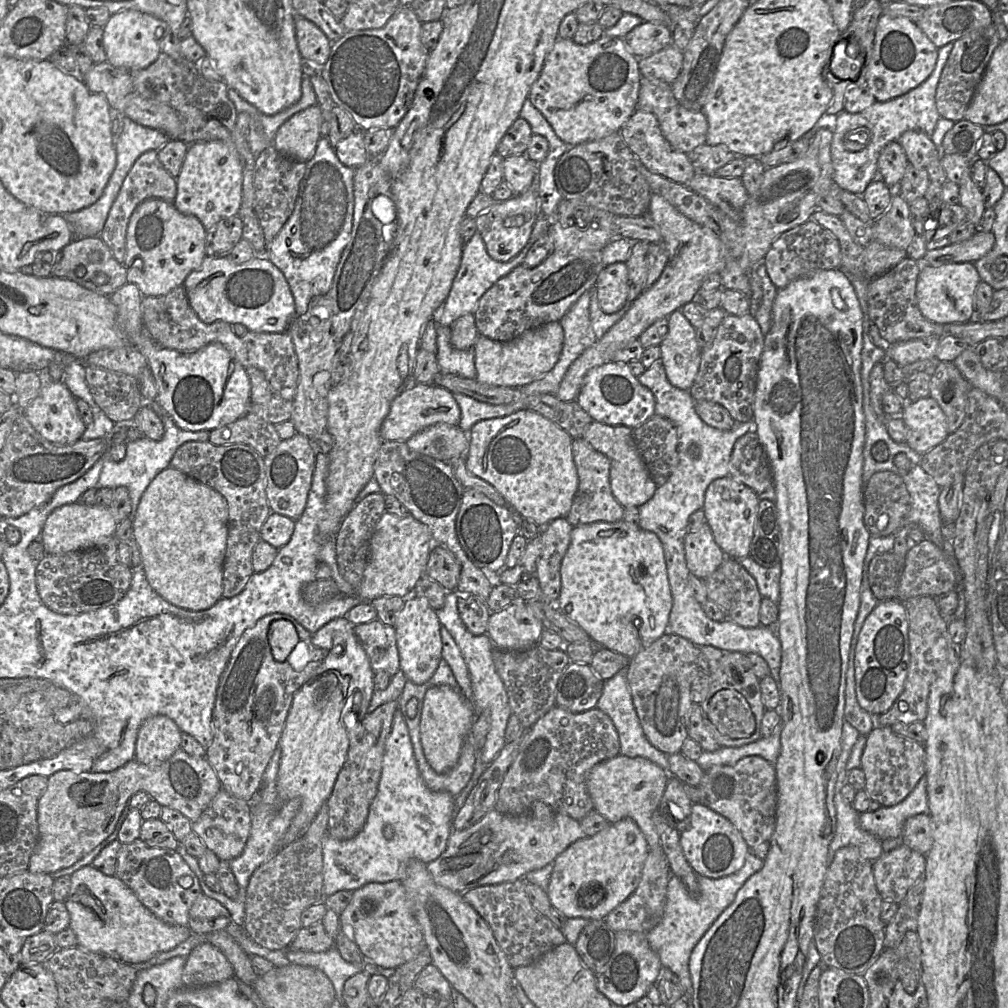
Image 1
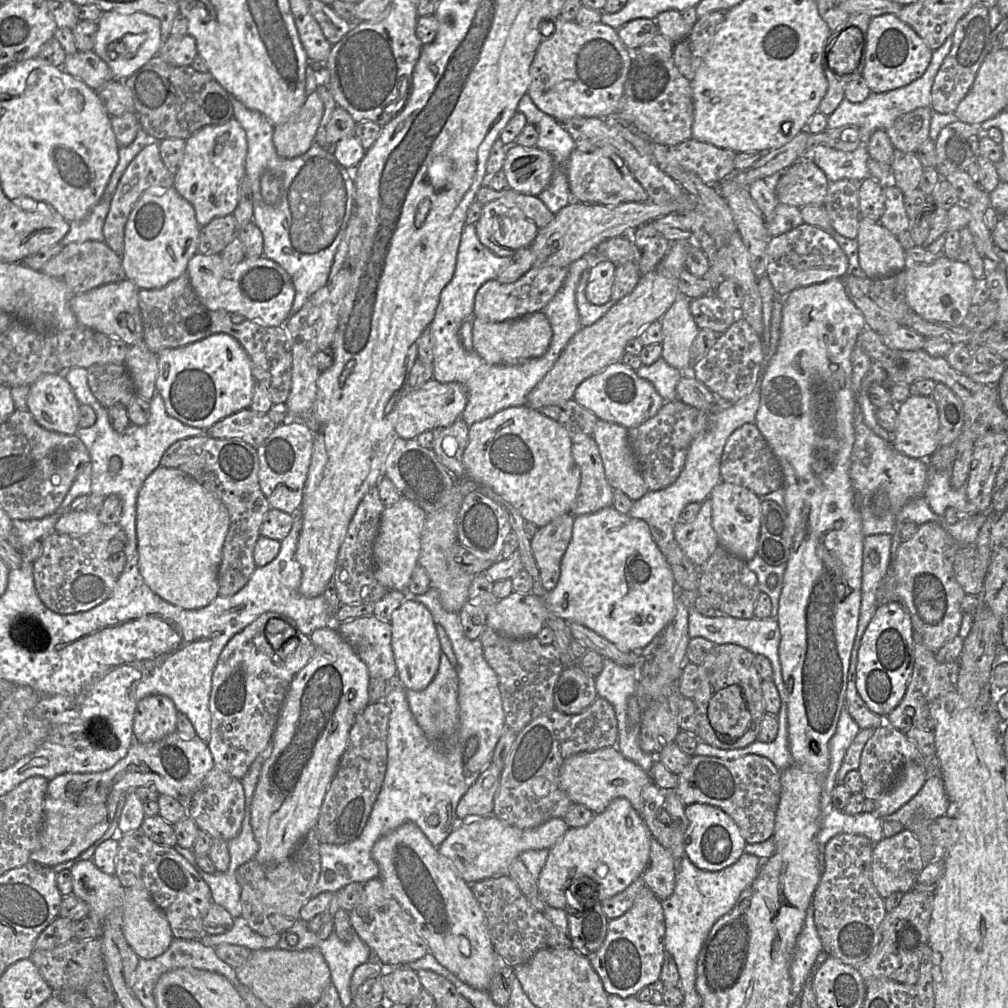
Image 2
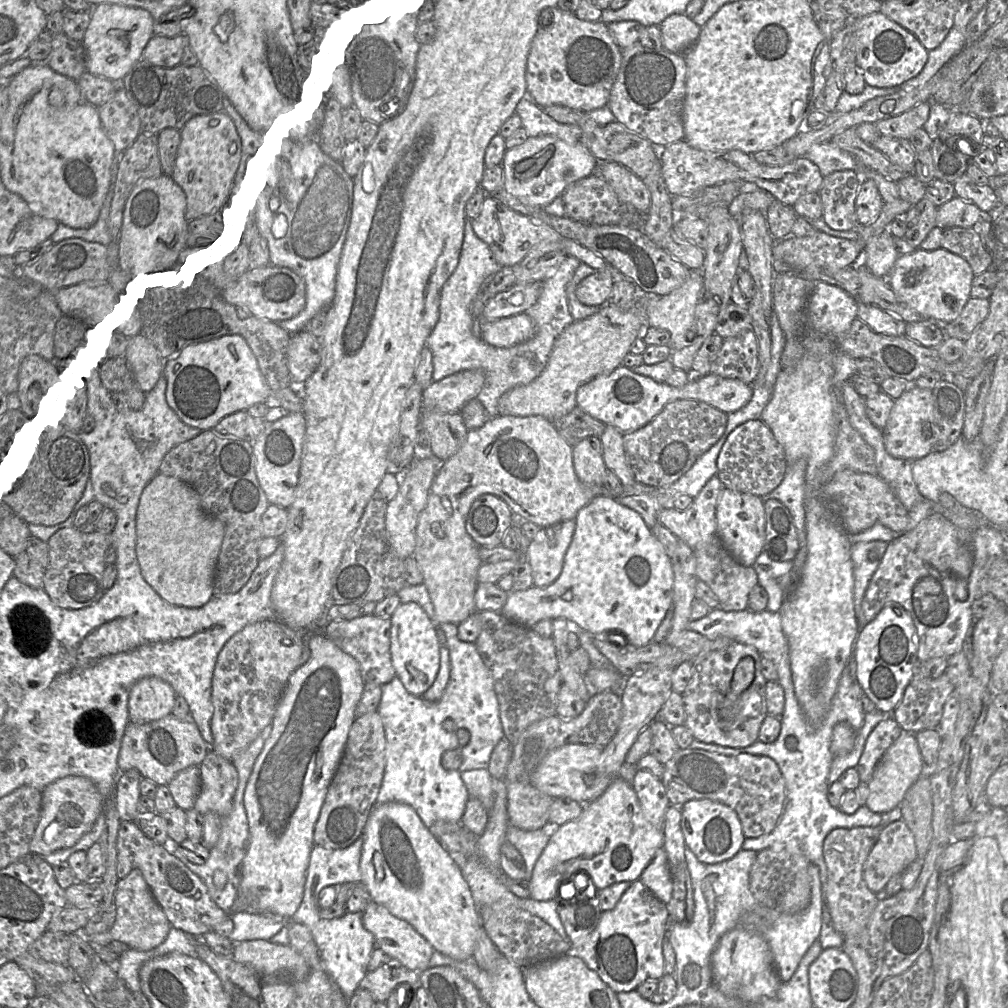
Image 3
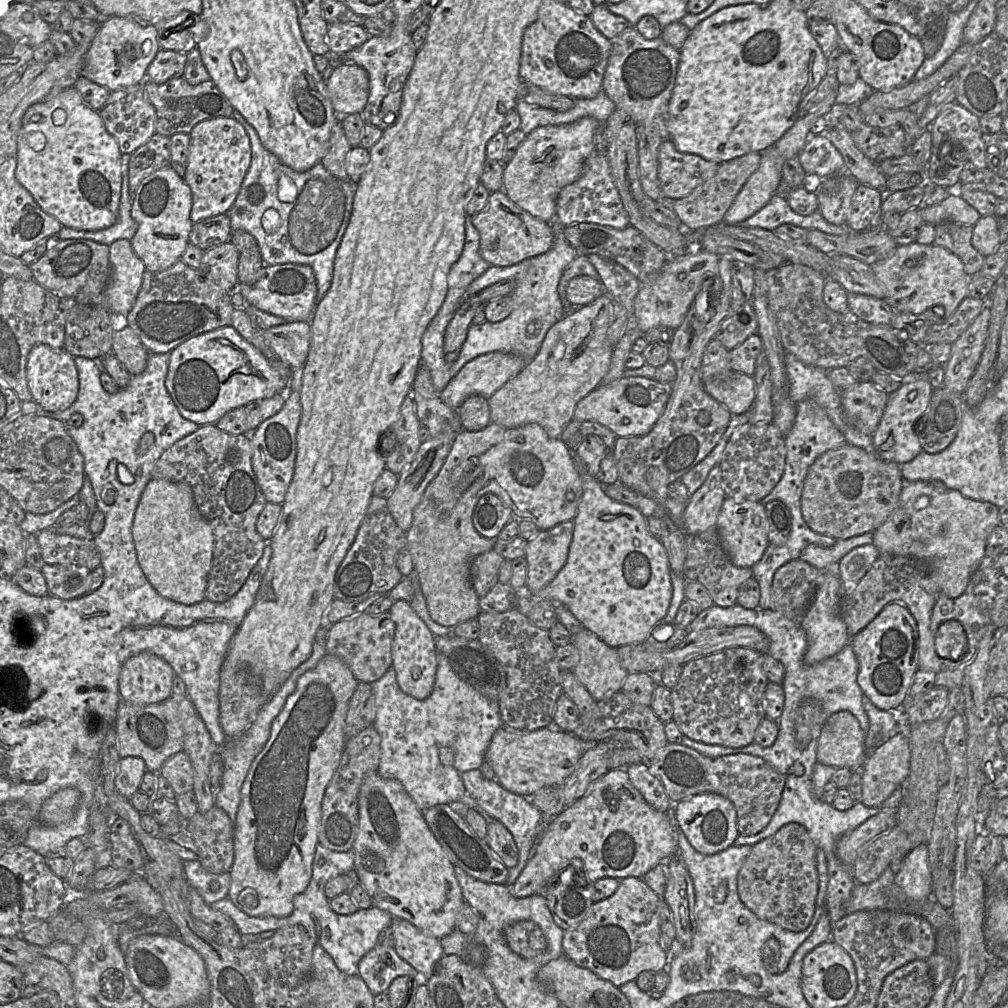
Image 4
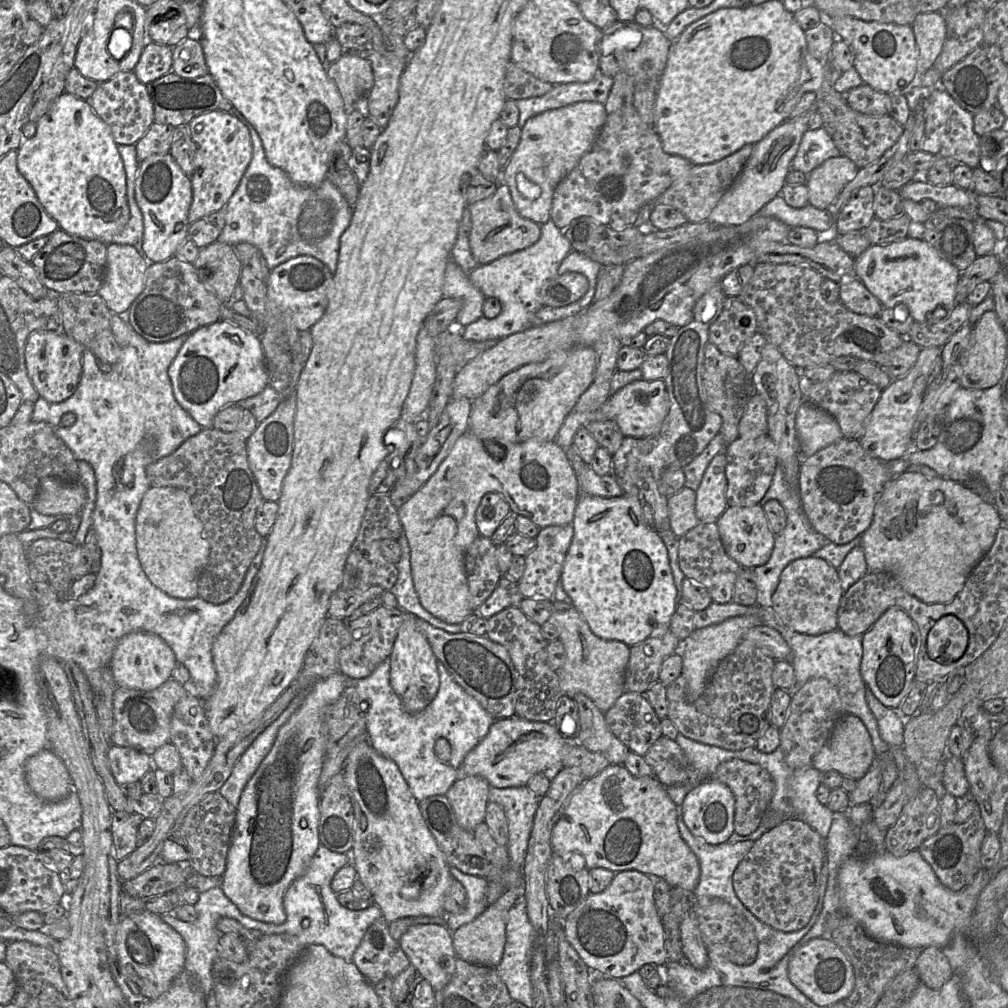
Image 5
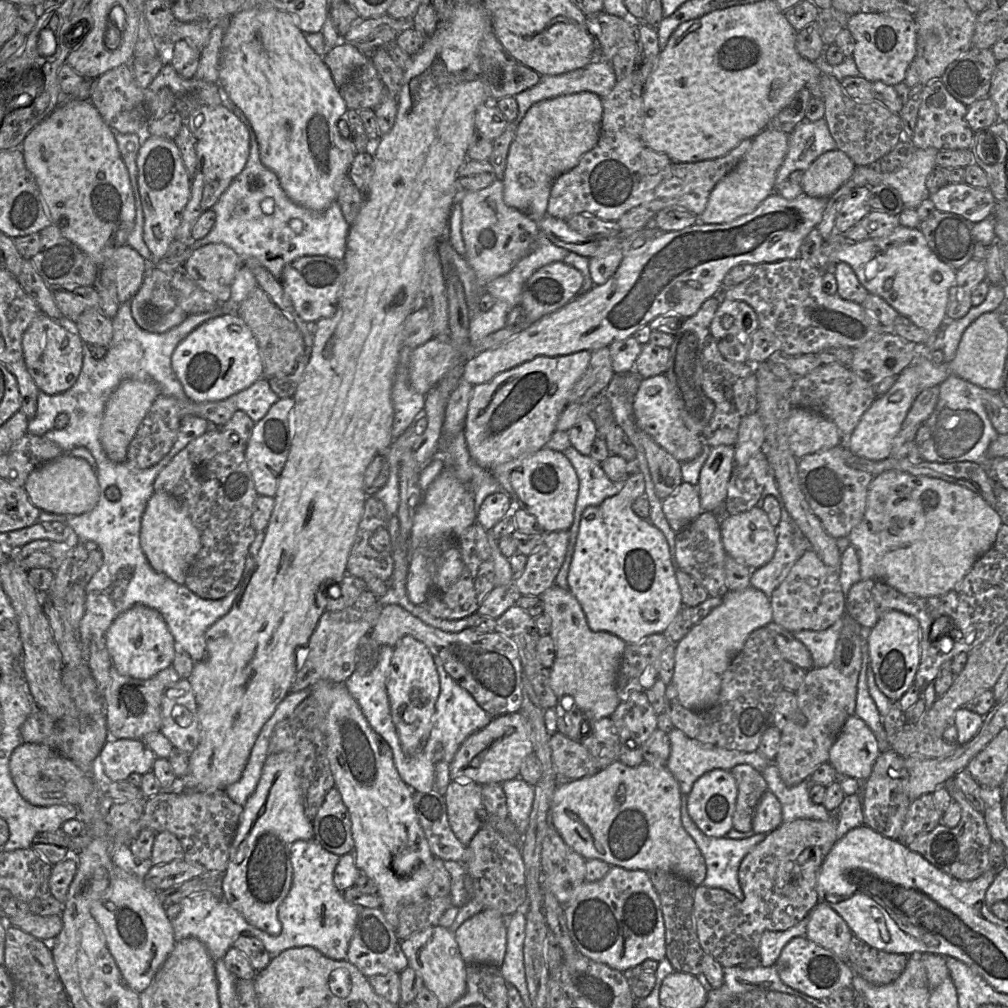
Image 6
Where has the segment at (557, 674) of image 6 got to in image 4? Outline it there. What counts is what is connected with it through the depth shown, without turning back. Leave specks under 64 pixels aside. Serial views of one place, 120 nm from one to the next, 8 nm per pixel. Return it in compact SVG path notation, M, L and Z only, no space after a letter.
M585 628L572 636L571 643L580 655L573 673L595 701L621 691L628 672L620 662L617 648L609 647Z

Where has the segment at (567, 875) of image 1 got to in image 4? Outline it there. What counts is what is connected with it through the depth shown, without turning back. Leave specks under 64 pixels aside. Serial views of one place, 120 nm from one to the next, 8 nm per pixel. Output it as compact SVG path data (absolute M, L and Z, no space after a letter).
M626 768L609 770L595 781L588 792L579 800L566 807L554 817L539 836L536 846L531 850L526 867L511 887L511 893L517 898L543 893L556 874L569 867L571 861L579 858L584 863L584 872L589 883L594 884L604 877L643 878L659 863L678 853L678 830L670 824L667 813L652 808L642 794L631 784Z

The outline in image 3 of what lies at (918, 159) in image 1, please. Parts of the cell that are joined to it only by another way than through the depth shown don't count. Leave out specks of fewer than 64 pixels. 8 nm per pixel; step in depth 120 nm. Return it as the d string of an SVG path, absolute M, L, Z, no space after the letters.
M930 101L921 102L898 116L879 120L875 125L881 135L910 139L918 129L924 127L929 118L930 109Z

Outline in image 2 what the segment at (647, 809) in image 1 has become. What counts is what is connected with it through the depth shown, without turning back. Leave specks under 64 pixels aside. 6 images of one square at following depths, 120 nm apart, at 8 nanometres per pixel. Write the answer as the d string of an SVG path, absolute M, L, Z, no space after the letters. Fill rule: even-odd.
M604 747L591 752L579 752L566 758L559 774L560 788L567 794L572 803L579 803L593 813L603 812L615 798L623 797L630 801L637 813L642 817L642 790L653 782L649 773L640 766L625 758L616 747ZM652 836L650 841L650 859L640 878L661 900L671 896L675 888L677 863L669 849L663 847Z

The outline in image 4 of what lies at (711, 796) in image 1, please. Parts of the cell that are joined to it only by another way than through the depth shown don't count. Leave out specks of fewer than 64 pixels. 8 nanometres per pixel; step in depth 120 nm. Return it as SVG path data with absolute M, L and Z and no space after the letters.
M668 742L647 764L663 784L672 804L702 793L715 793L729 799L737 811L738 831L745 836L756 835L768 825L779 806L785 785L785 776L763 758L750 754L711 758L683 744Z

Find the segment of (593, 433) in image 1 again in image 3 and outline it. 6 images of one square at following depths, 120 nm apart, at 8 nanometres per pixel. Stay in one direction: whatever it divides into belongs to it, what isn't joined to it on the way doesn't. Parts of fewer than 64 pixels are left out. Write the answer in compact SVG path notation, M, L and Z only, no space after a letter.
M606 425L599 438L603 448L603 458L608 470L614 472L623 486L636 483L634 474L629 466L623 445L624 434L611 425Z

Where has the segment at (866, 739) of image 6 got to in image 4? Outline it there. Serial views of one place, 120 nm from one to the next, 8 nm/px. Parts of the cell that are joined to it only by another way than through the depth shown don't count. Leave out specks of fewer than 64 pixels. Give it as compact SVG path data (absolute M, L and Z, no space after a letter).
M838 711L822 728L817 743L817 762L861 771L869 754L865 738L858 719L850 711Z

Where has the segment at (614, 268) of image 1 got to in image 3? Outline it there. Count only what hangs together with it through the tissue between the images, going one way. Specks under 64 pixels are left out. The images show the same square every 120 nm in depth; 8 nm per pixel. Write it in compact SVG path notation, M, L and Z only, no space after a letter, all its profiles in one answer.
M596 270L578 284L576 296L584 305L603 306L609 303L613 285L614 281L608 270Z

